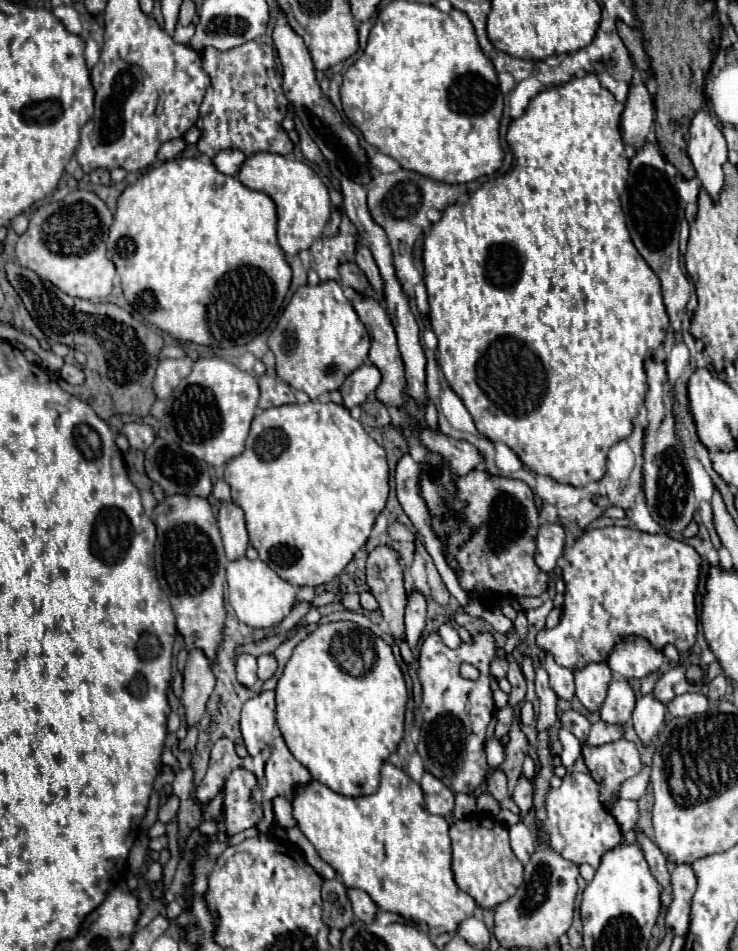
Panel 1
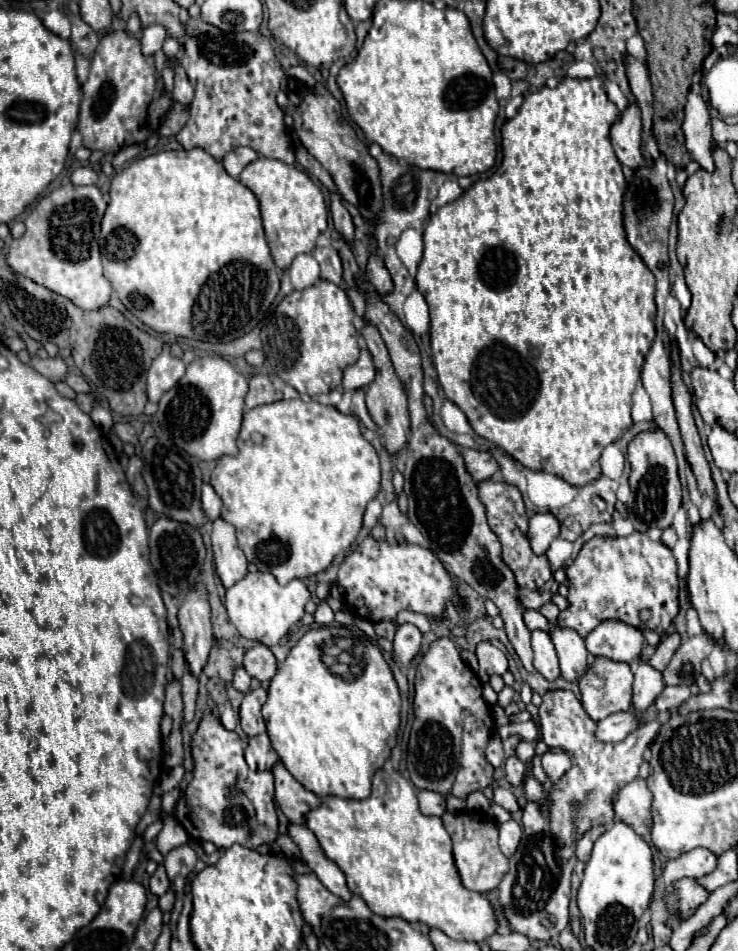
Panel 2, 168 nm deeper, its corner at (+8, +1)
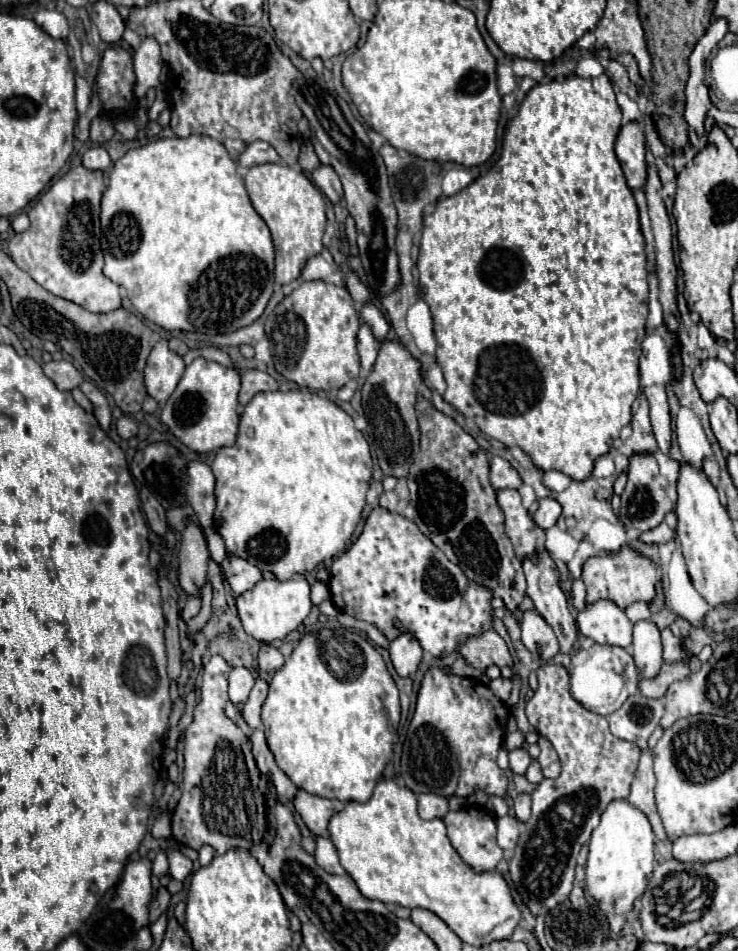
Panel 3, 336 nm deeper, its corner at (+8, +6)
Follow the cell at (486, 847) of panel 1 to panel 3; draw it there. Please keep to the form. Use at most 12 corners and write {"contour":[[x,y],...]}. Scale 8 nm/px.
{"contour":[[469,807],[443,823],[451,845],[475,871],[503,859],[495,819]]}

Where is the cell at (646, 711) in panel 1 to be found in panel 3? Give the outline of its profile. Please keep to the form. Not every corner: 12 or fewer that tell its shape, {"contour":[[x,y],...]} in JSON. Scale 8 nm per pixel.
{"contour":[[651,619],[633,627],[633,659],[641,677],[661,669],[659,627]]}

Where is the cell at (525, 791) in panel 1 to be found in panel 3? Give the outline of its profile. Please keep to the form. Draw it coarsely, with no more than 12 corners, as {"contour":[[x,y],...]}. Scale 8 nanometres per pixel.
{"contour":[[525,749],[509,753],[513,773],[525,773],[531,755]]}

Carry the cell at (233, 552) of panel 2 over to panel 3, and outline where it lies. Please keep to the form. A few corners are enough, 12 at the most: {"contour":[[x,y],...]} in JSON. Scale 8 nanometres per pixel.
{"contour":[[227,557],[221,565],[235,595],[253,589],[261,571],[245,559]]}

